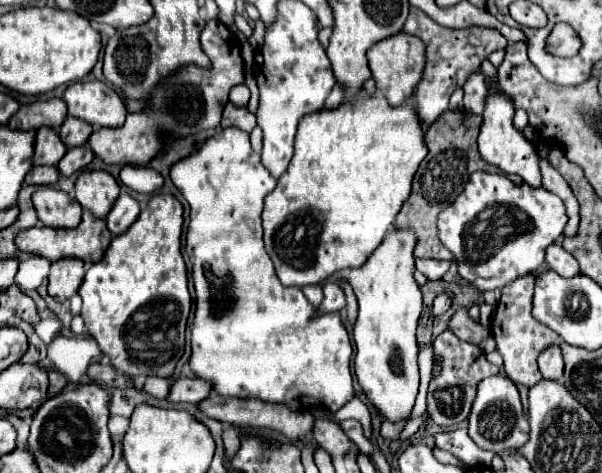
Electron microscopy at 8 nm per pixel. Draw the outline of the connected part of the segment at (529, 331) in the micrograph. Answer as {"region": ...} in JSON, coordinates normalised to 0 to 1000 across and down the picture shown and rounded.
{"region":[[[874,579],[864,592],[854,592],[850,600],[834,609],[834,630],[827,638],[821,677],[817,677],[817,710],[827,727],[827,744],[837,757],[837,782],[844,791],[844,799],[850,799],[860,812],[870,816],[887,816],[890,808],[900,803],[900,791],[894,786],[890,774],[890,757],[894,748],[924,723],[927,706],[920,706],[917,698],[907,693],[907,685],[894,685],[894,677],[887,677],[884,668],[884,626],[887,626],[887,592],[890,579]]]}

